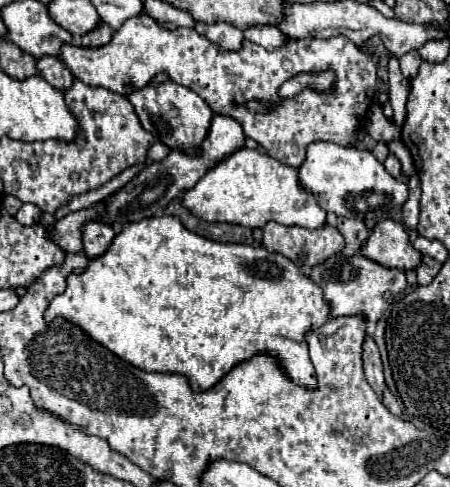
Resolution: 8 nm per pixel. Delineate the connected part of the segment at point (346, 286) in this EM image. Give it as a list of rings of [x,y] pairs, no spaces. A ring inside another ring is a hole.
[[[336,254],[336,256],[328,258],[326,262],[312,266],[308,278],[322,288],[324,298],[330,304],[330,318],[362,314],[370,326],[380,320],[384,310],[392,304],[394,296],[400,294],[408,286],[404,270],[384,268],[378,262],[374,262],[362,254],[354,254],[354,256]]]

